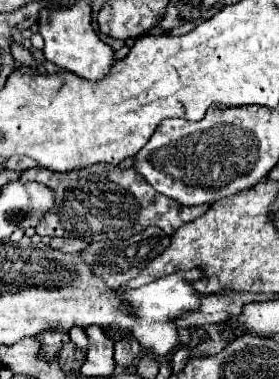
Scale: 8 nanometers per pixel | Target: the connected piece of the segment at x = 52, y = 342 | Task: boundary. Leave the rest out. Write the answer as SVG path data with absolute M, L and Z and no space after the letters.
M45 331L37 336L41 343L39 358L51 362L58 357L61 347L70 342L69 333L57 331Z

